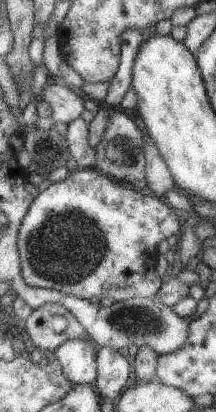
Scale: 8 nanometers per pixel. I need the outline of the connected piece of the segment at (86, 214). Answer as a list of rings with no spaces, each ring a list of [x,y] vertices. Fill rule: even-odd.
[[[78,168],[73,172],[67,173],[64,180],[61,182],[50,183],[45,190],[37,194],[31,201],[27,214],[21,221],[21,226],[17,231],[16,248],[20,260],[20,273],[23,277],[23,282],[27,286],[39,287],[42,289],[55,289],[66,295],[73,295],[75,298],[90,300],[92,298],[105,298],[110,296],[115,301],[122,301],[128,298],[141,297],[149,298],[159,290],[161,280],[155,276],[156,258],[158,256],[156,246],[161,240],[167,237],[179,234],[179,227],[182,223],[181,213],[172,209],[170,205],[160,197],[151,195],[148,191],[138,191],[131,186],[127,186],[119,181],[113,180],[99,172],[97,168]]]

